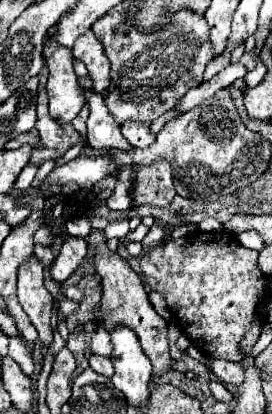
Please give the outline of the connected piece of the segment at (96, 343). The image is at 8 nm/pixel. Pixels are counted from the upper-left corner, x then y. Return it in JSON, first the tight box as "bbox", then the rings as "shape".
{"bbox":[90,336,112,358],"shape":[[[92,336],[90,348],[92,348],[92,352],[98,354],[98,356],[112,358],[112,342],[110,342],[108,336]]]}

